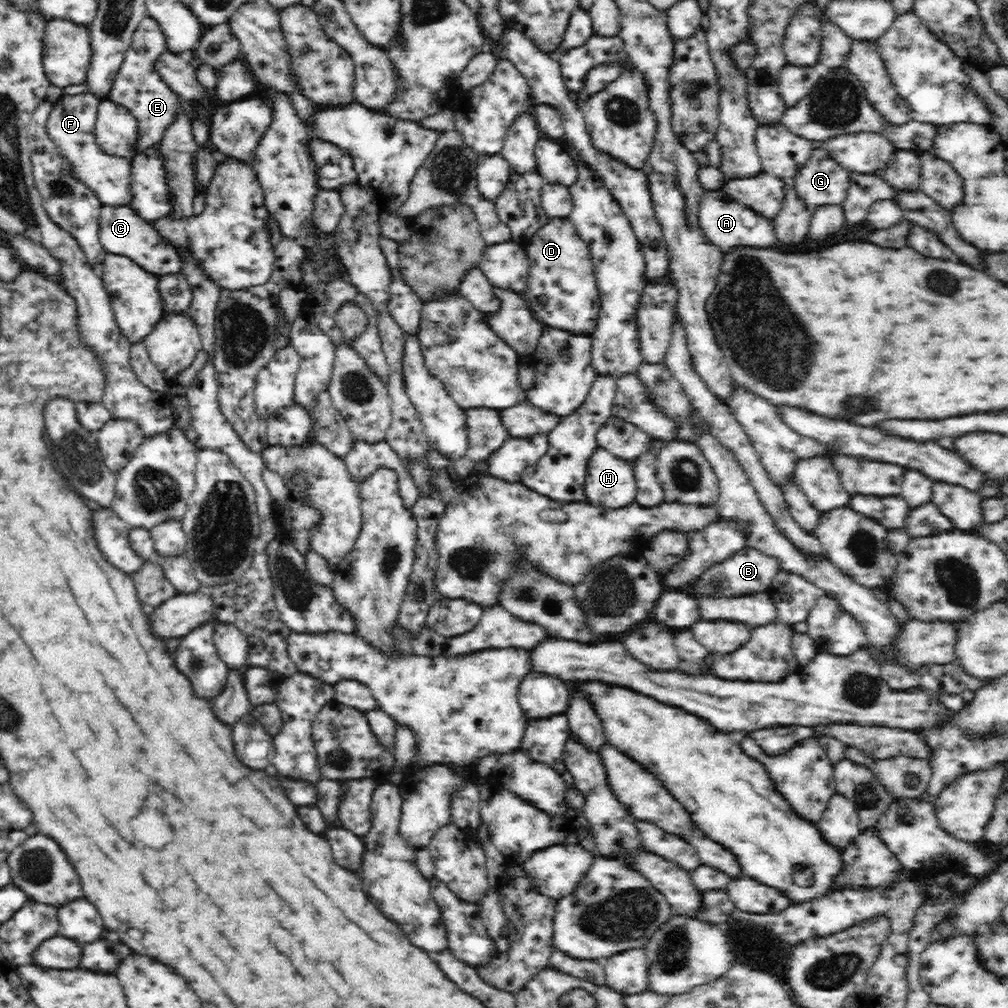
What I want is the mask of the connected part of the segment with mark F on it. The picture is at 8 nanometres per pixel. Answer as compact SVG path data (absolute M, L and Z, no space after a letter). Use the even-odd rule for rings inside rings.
M68 92L58 98L47 118L47 131L61 151L75 166L75 176L98 195L100 202L110 206L126 206L132 202L132 163L130 158L108 154L97 141L95 133L100 98L92 93L75 95Z

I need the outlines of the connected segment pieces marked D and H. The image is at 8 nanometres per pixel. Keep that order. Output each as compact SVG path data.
M552 217L548 224L532 235L525 249L530 274L522 295L528 298L531 311L549 328L574 335L594 332L601 309L600 289L587 242L579 235L570 217Z
M602 448L592 454L586 481L588 502L618 509L636 501L635 464Z

